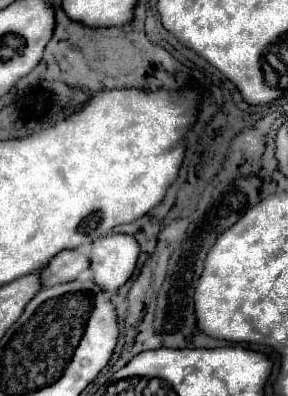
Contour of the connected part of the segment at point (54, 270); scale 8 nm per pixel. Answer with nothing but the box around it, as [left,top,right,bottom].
[42,250,90,286]

